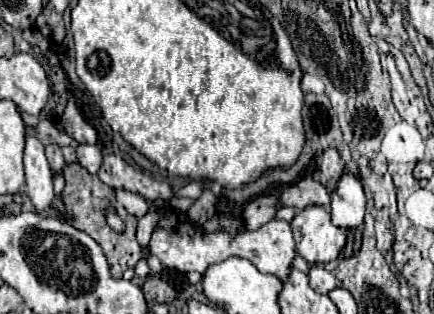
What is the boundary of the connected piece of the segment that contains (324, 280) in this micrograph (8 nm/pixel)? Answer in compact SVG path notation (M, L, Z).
M312 264L308 270L308 278L310 278L310 286L318 292L318 294L328 294L332 288L338 286L334 274L330 274L326 268Z

